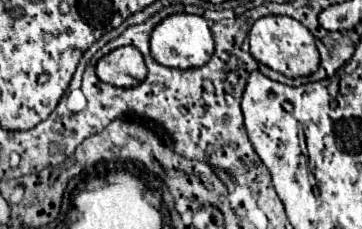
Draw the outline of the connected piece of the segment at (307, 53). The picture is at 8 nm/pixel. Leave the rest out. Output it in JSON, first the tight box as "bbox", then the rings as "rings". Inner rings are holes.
{"bbox":[250,16,320,78],"rings":[[[264,16],[256,20],[250,30],[250,54],[254,56],[256,62],[288,78],[310,76],[320,66],[320,54],[318,54],[314,36],[306,26],[302,26],[298,20],[290,16]]]}

